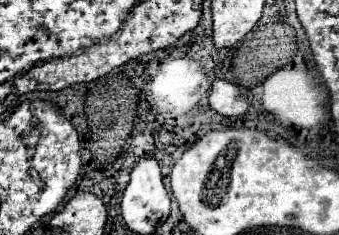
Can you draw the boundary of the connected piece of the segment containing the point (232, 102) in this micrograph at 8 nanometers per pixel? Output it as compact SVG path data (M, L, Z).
M224 79L214 81L208 101L210 107L222 117L244 117L244 113L248 111L248 101L244 97L244 91L238 85L232 85L230 81Z

